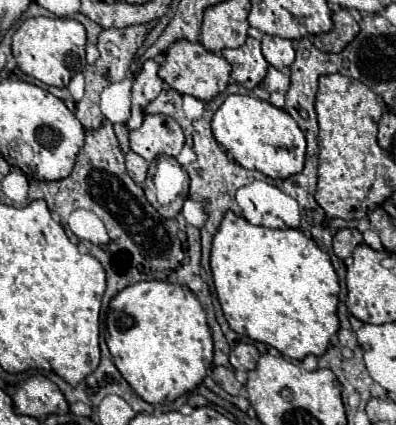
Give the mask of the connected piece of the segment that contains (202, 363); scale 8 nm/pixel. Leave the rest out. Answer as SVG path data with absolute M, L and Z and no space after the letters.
M140 281L122 289L112 301L106 317L106 343L116 369L128 385L148 403L172 403L204 381L212 367L212 335L198 297L184 285L164 281Z

